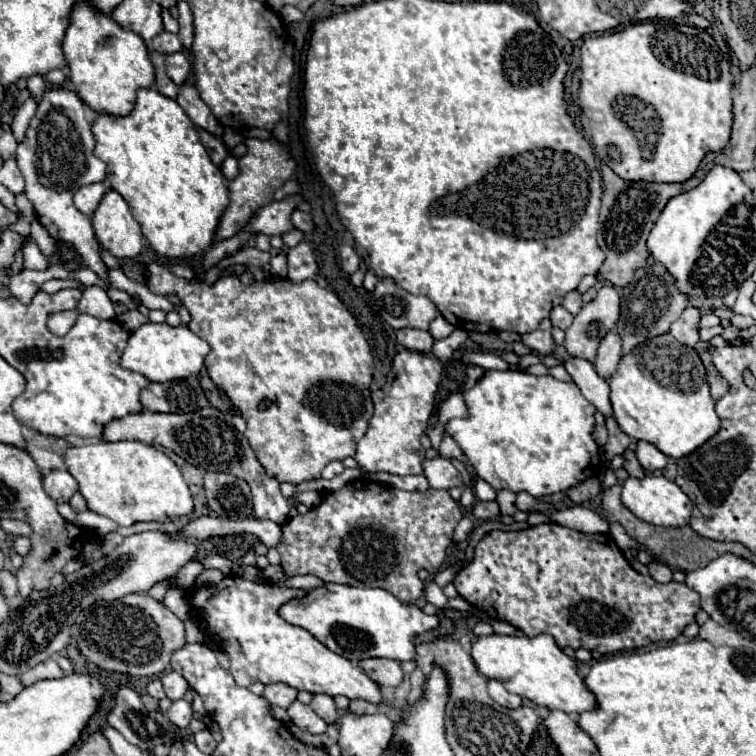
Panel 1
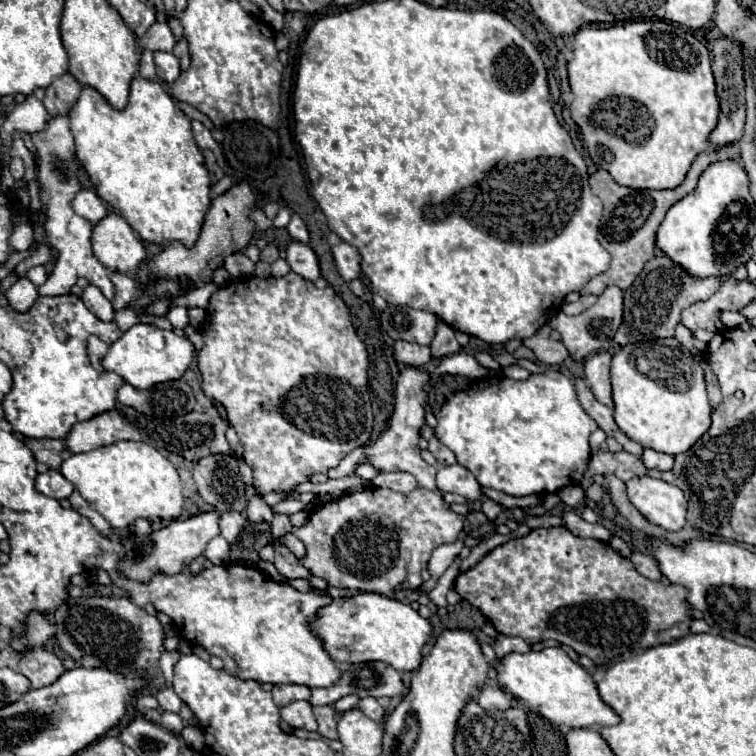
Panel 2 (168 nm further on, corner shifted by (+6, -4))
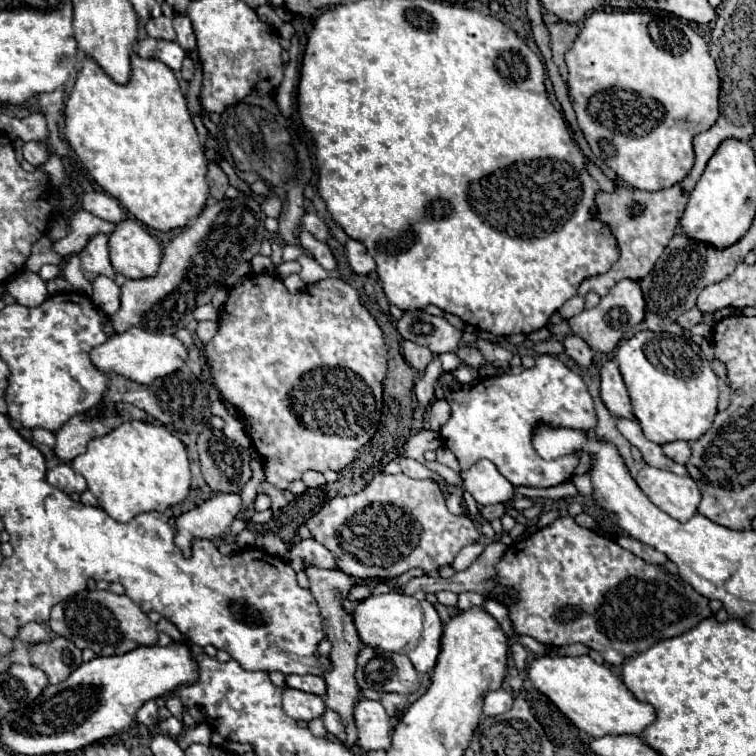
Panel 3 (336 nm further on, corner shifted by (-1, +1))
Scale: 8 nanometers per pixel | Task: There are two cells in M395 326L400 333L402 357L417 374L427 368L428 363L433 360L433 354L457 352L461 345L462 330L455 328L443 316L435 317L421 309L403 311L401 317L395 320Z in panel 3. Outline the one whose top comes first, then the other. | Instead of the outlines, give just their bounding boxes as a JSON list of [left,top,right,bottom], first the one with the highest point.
[[395,309,462,354],[401,340,433,374]]

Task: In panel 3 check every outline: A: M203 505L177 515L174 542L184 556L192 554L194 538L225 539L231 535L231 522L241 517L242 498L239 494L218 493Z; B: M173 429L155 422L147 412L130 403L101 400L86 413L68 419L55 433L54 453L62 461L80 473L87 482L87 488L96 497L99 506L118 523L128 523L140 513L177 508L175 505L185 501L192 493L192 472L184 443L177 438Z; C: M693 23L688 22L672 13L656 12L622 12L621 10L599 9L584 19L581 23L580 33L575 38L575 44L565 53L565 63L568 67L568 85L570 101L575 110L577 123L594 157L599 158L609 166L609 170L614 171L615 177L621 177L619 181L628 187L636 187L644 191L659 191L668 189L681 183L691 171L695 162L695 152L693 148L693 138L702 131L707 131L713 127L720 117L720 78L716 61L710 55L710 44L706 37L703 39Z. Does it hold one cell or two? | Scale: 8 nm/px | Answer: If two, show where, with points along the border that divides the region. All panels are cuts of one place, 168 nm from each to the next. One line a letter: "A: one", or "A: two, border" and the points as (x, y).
A: one
B: two, border (156, 423), (139, 419), (123, 422), (94, 438), (81, 454), (69, 461)
C: one

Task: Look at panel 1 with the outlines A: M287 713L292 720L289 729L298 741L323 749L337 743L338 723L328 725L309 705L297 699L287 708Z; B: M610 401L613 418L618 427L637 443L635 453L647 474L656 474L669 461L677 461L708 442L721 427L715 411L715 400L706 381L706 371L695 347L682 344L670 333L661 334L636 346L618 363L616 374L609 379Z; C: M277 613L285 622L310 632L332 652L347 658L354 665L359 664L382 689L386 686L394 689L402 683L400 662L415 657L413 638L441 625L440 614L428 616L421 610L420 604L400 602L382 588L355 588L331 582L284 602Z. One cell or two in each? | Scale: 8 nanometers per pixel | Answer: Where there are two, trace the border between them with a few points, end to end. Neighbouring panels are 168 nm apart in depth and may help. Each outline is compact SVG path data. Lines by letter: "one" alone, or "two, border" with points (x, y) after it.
A: two, border (291, 724), (315, 734), (322, 733), (328, 725)
B: two, border (636, 442), (638, 440), (649, 441), (672, 459)
C: two, border (399, 662), (387, 657), (374, 656), (366, 657), (359, 663)

